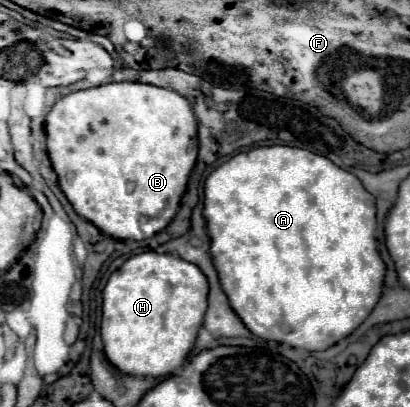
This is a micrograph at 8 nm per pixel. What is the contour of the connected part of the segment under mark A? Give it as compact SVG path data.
M263 146L253 148L249 152L235 154L231 160L223 162L219 168L211 172L205 180L205 218L211 238L211 256L213 264L219 272L221 286L231 302L231 308L239 314L243 324L263 340L275 340L281 344L289 344L293 348L301 348L307 352L319 352L335 346L339 340L349 336L355 328L363 324L363 320L371 314L373 306L381 298L383 280L385 280L385 262L381 260L375 244L375 226L377 226L377 210L375 196L369 194L363 184L347 170L335 166L329 158L313 154L309 150L293 148L293 146Z

